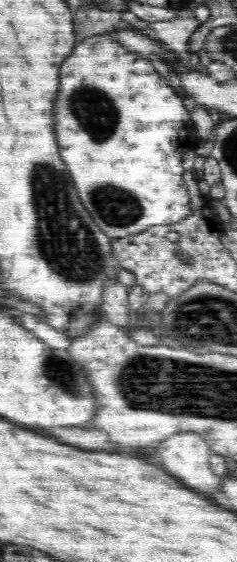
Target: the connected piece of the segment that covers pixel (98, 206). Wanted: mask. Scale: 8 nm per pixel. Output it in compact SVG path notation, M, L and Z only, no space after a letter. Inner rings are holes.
M113 35L89 36L72 48L60 66L55 130L59 154L94 223L111 239L185 221L193 211L181 164L183 154L200 139L181 96L161 80L149 59L127 49Z

